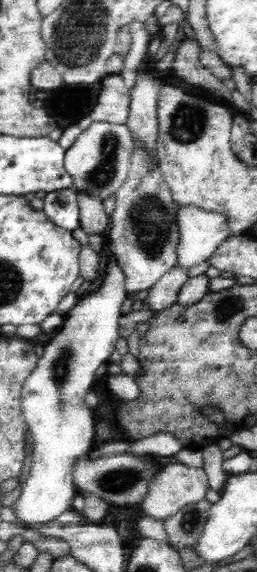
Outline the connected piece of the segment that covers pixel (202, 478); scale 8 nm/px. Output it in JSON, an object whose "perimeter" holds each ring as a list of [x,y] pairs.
{"perimeter":[[[170,462],[155,474],[139,509],[145,517],[164,521],[184,506],[204,499],[208,489],[208,477],[203,469]]]}

